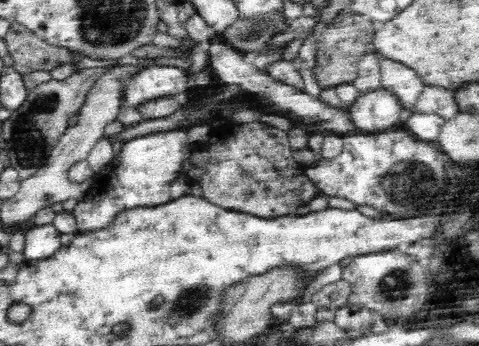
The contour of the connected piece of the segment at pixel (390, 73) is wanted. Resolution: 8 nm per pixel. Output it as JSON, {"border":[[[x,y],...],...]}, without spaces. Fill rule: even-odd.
{"border":[[[380,53],[375,54],[375,62],[380,69],[380,84],[383,89],[397,95],[399,103],[411,110],[422,91],[422,79],[408,65],[394,61]]]}

